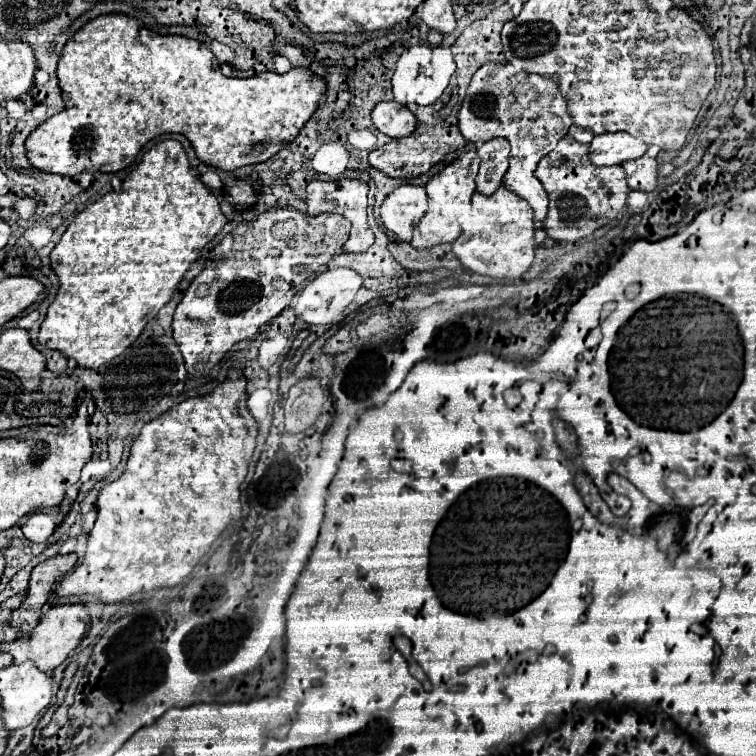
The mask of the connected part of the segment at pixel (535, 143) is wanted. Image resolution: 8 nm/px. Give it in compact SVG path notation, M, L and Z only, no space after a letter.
M510 63L482 65L474 73L464 103L458 111L458 127L468 141L478 143L478 137L498 135L510 141L512 167L504 177L504 187L530 203L536 215L536 229L542 229L542 221L548 211L548 197L540 187L540 181L536 181L534 171L538 161L556 149L558 141L568 133L570 125L572 117L558 83L536 73L516 71Z

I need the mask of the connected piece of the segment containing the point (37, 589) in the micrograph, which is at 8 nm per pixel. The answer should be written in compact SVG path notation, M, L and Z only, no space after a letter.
M56 555L52 559L42 561L40 565L36 565L32 569L26 601L22 603L20 609L28 609L30 611L30 609L44 607L44 603L54 593L56 585L62 581L62 577L74 567L74 561L76 559L70 557L70 555Z

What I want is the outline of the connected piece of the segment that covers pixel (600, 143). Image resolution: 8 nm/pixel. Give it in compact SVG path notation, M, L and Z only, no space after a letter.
M602 133L590 143L590 157L594 165L620 165L628 159L638 159L648 145L630 133Z

